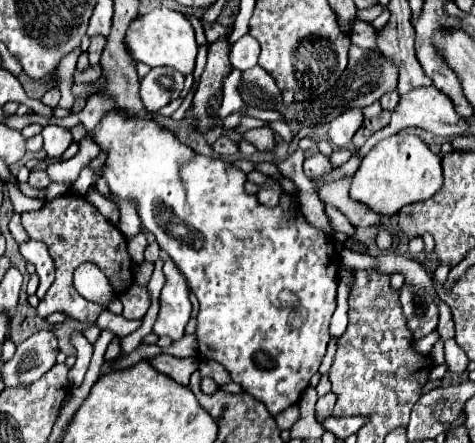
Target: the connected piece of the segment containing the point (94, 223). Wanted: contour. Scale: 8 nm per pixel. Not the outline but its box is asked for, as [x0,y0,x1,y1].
[22,191,134,323]

